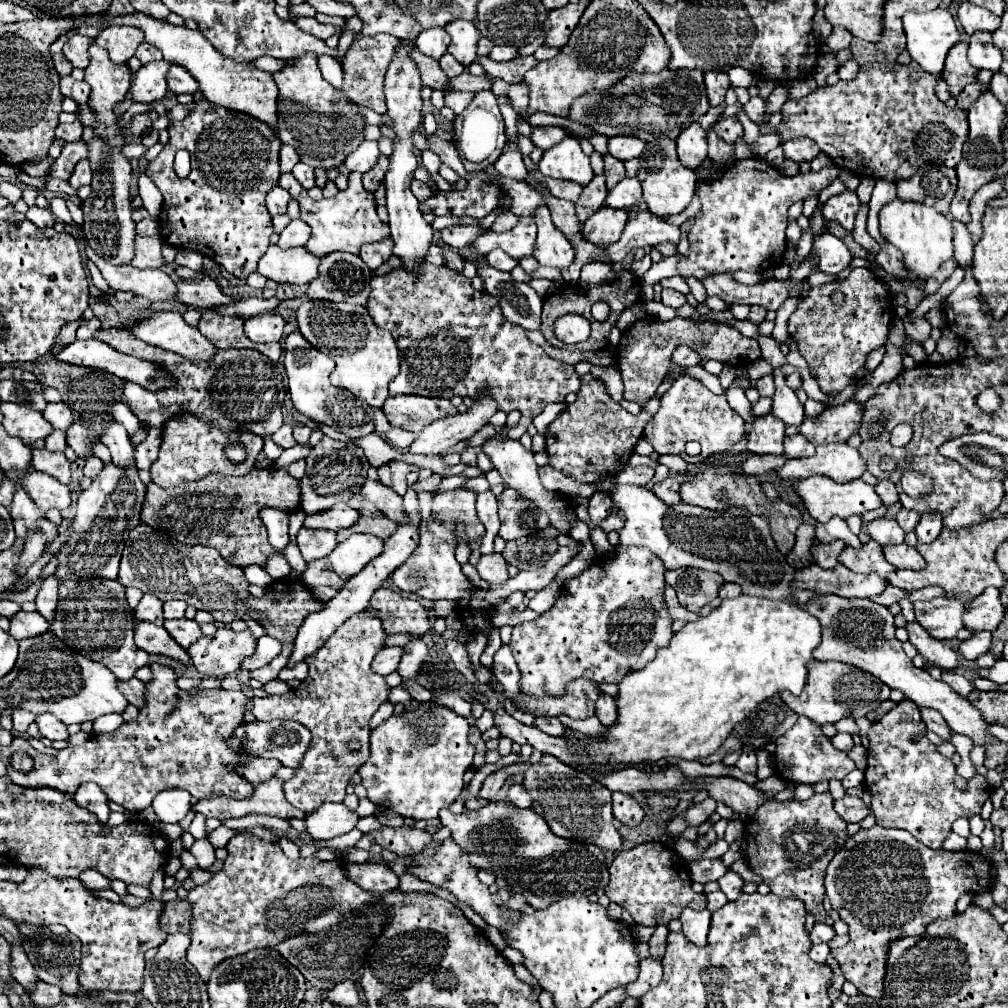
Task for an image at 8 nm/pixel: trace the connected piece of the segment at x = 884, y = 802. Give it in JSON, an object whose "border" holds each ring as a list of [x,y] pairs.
{"border":[[[912,700],[898,702],[882,720],[874,722],[868,732],[870,746],[864,786],[872,796],[870,808],[878,824],[884,824],[884,828],[908,830],[928,848],[940,848],[952,832],[954,820],[970,820],[974,814],[980,814],[982,804],[992,794],[992,786],[978,774],[970,780],[968,790],[960,792],[954,786],[956,766],[924,738],[924,732],[926,724],[920,718],[920,708]]]}

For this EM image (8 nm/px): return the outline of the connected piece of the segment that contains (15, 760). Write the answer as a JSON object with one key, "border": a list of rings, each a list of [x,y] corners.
{"border":[[[12,754],[10,756],[12,760],[12,768],[14,770],[22,770],[22,772],[30,772],[32,768],[34,768],[34,762],[32,762],[32,758],[30,756],[26,756],[26,754]]]}

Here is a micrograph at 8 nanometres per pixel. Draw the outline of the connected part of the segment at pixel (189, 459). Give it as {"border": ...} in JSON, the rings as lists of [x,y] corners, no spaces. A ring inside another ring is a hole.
{"border":[[[178,412],[174,414],[168,424],[164,424],[162,428],[162,444],[160,444],[160,456],[158,460],[152,464],[150,468],[150,476],[152,476],[152,482],[160,484],[160,486],[176,486],[176,484],[184,484],[184,482],[190,482],[190,480],[196,480],[196,478],[202,478],[206,476],[208,472],[220,472],[220,474],[232,474],[232,476],[244,476],[248,474],[252,468],[254,468],[254,462],[256,462],[256,456],[258,452],[262,450],[264,442],[258,434],[252,434],[252,432],[244,432],[244,430],[232,430],[232,432],[224,432],[222,428],[216,428],[216,426],[210,426],[208,420],[204,418],[198,418],[190,412]],[[228,442],[242,442],[246,446],[246,452],[248,452],[248,458],[244,460],[244,464],[232,464],[226,460],[224,456],[224,446]]]}

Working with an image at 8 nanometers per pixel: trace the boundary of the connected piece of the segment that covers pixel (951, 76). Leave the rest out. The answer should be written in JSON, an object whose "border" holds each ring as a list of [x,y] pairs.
{"border":[[[960,42],[956,44],[948,58],[946,58],[946,66],[944,66],[944,72],[942,72],[942,78],[948,82],[950,86],[950,94],[956,98],[964,88],[966,84],[972,84],[976,80],[976,68],[972,68],[972,64],[968,62],[968,44]]]}

